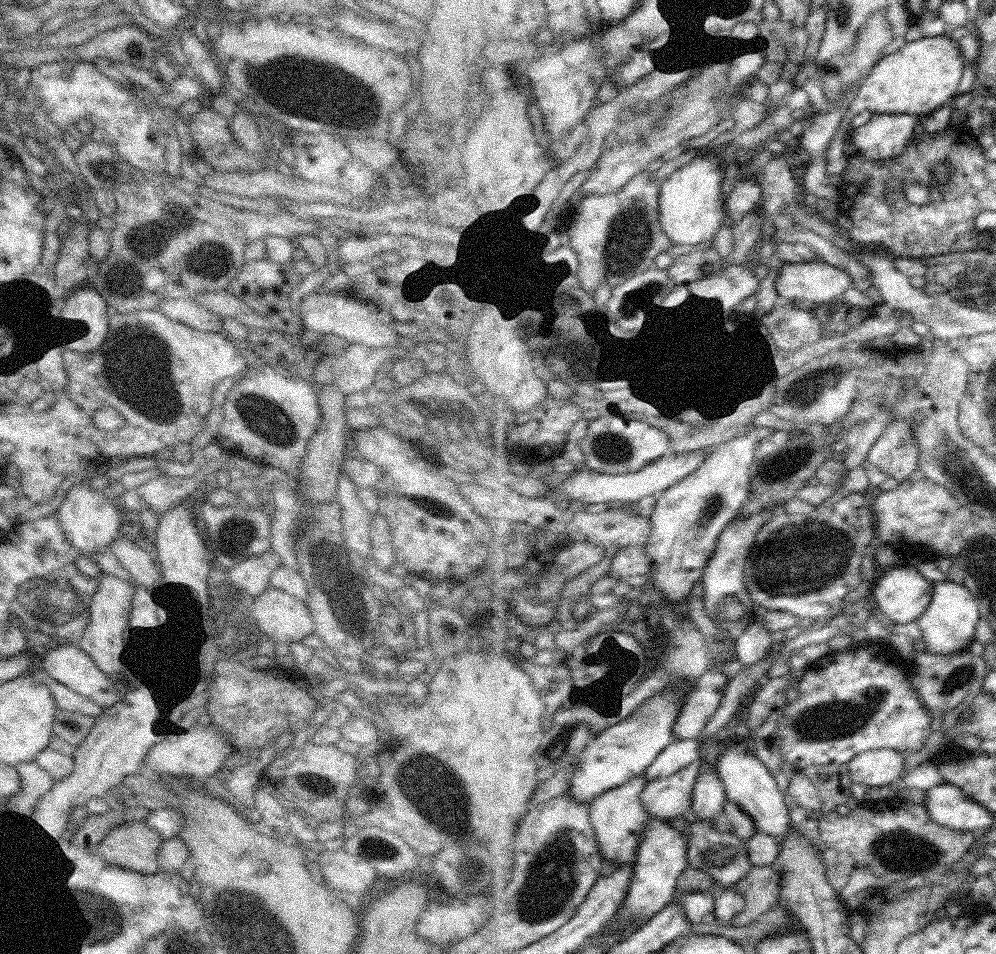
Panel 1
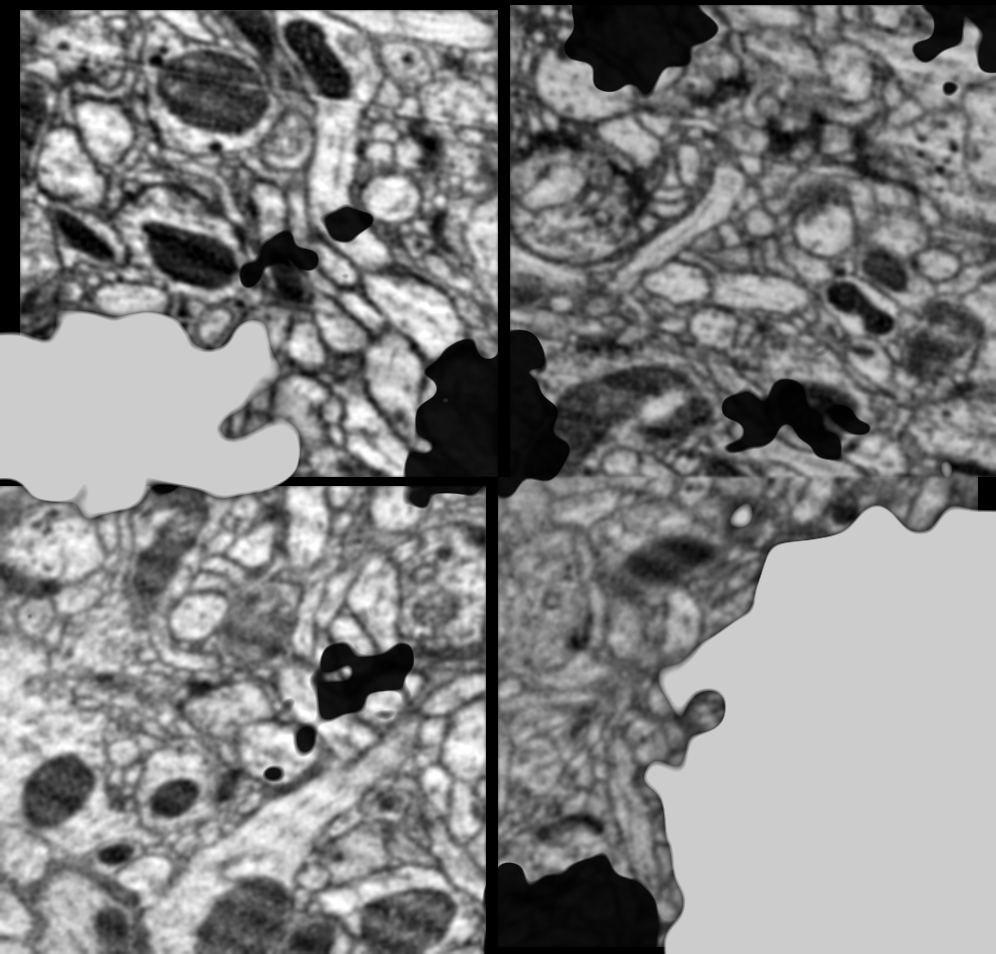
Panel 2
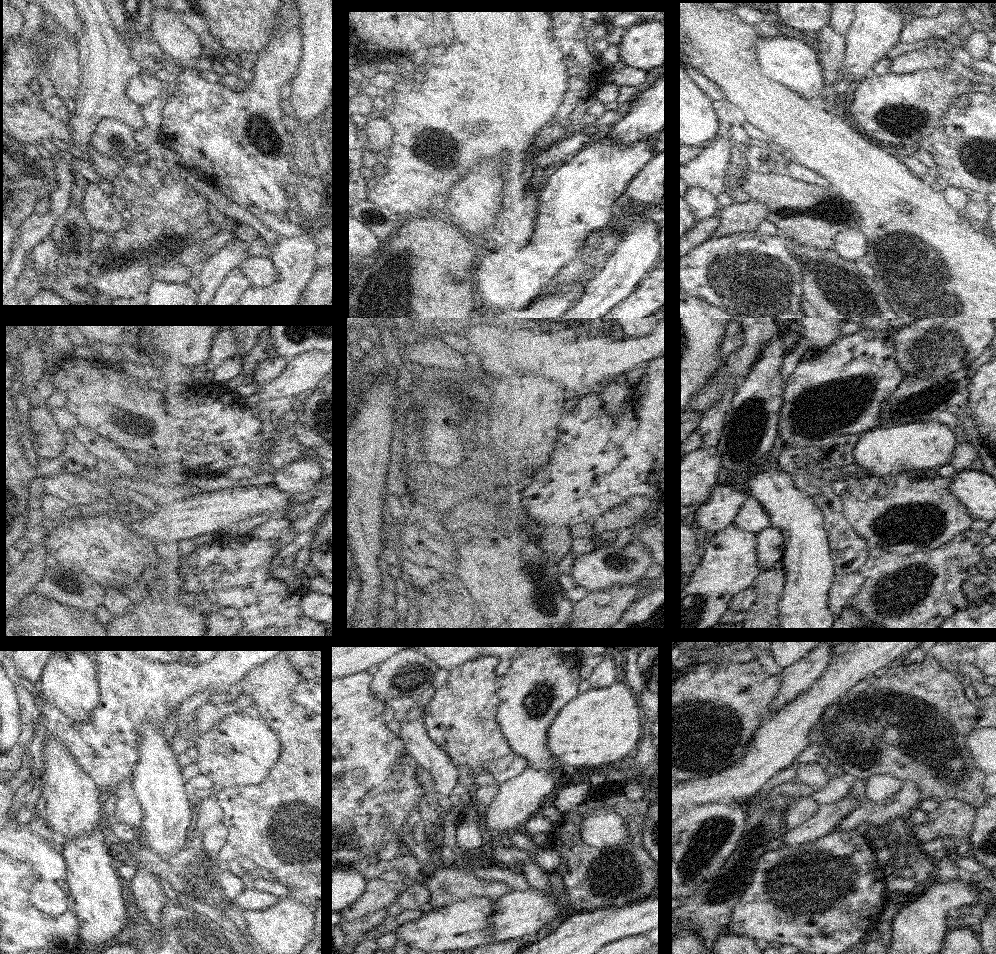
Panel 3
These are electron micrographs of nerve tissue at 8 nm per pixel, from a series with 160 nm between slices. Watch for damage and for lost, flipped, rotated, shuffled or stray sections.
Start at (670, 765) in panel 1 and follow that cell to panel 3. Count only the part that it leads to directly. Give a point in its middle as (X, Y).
(650, 186)

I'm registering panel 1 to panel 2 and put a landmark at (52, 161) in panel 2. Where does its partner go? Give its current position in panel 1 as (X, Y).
(963, 628)

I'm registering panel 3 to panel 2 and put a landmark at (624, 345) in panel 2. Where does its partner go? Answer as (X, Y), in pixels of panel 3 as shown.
(888, 665)

